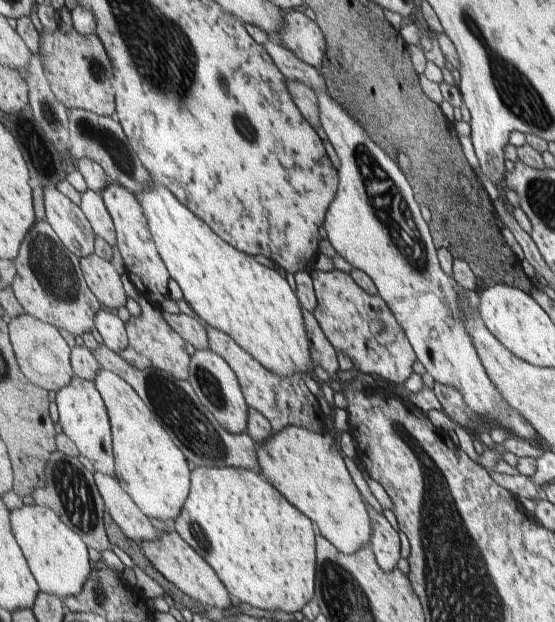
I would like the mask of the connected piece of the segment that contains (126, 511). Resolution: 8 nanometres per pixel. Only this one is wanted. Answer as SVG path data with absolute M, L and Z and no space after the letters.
M95 471L94 475L110 516L129 538L142 544L160 537L160 532L149 520L150 516L139 508L117 476L112 477L99 471Z

